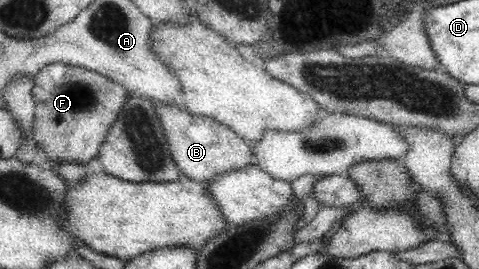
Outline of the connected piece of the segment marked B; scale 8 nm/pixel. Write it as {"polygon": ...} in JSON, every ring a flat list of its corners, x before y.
{"polygon":[[153,100,157,107,157,115,161,119,172,159,181,176,192,182,198,182,209,194,215,178,225,172,245,170,249,166,256,166,255,153,248,142,235,134,230,128,219,124,207,116,194,117,187,109,179,106,165,106]]}

